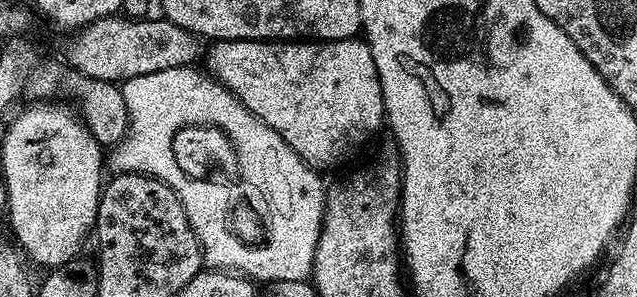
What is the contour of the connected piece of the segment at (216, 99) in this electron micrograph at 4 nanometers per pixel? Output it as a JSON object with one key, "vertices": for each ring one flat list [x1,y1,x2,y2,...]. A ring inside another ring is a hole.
{"vertices":[[194,66,178,67,177,69,165,69,161,73,145,73,145,77,133,77,122,84,121,90,125,97,125,109,129,111,129,125,127,135,121,142,115,144,109,151,109,163,115,166,116,172,135,171,138,175,152,175,177,193,181,205,185,209,185,217,189,217,189,225,197,237,197,241,203,250,203,261,208,268,222,269,242,273,252,280,274,281,279,279,304,279,311,274,313,257,317,249,317,237,321,237,321,225,323,224,323,206,327,200,325,183,319,180,320,172,309,166,289,145,285,145,283,138,269,125,262,123,256,115,249,113,245,105,241,105,239,98,227,87,223,86,218,79],[195,121,215,121,219,125,225,125,231,133,237,133,237,139,245,143,245,167,251,169,251,177,257,185,263,187,265,197,269,197,271,207,271,225,273,225,273,241,271,247,265,251,243,251,239,243,223,229,223,205,221,201,211,201,207,195,207,189,201,181,197,181,201,175,189,173,195,169,183,167,179,161,179,151,173,157,173,137,179,131,177,127,181,123,195,123]]}

